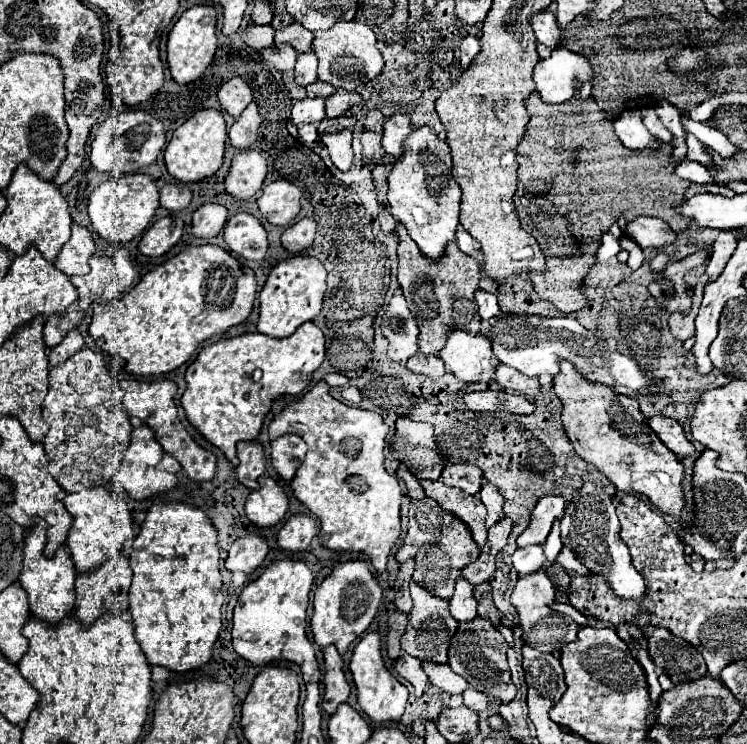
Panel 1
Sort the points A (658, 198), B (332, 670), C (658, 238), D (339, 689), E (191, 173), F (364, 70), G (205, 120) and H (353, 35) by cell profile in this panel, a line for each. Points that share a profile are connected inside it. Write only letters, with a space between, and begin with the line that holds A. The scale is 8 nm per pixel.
A
B D
C
E G
F H

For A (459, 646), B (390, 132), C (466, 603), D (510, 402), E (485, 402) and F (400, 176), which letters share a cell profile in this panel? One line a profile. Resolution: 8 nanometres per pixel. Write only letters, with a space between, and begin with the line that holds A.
A
B
C
D E
F

